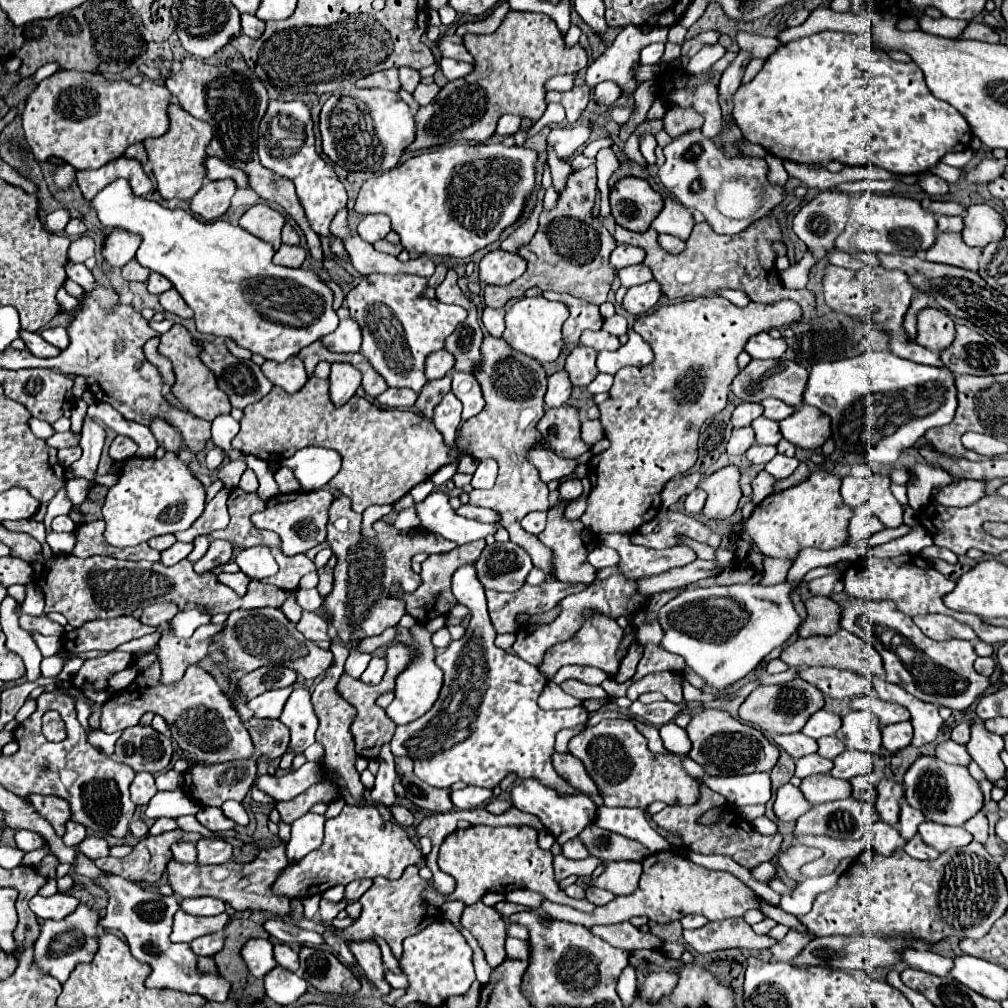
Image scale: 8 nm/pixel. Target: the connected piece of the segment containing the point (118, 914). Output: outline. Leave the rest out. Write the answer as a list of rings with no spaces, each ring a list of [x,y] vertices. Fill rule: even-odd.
[[[106,875],[102,879],[96,879],[96,883],[108,891],[108,911],[99,921],[98,933],[101,933],[101,928],[118,929],[124,933],[132,955],[152,967],[152,973],[146,979],[148,987],[170,987],[184,993],[198,993],[208,1001],[228,999],[230,983],[224,981],[220,975],[196,973],[196,955],[192,953],[190,945],[170,941],[172,919],[180,909],[174,897],[164,897],[160,893],[146,891],[140,885],[116,875]]]

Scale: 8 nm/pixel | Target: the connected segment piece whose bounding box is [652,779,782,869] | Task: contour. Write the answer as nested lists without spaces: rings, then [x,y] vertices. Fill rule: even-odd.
[[[696,779],[698,787],[700,787],[700,797],[694,805],[668,805],[664,807],[660,813],[652,815],[652,823],[662,827],[668,833],[676,833],[682,839],[682,845],[694,853],[700,855],[728,855],[732,857],[738,865],[750,869],[756,867],[764,861],[770,861],[772,857],[778,855],[780,845],[782,845],[782,835],[762,835],[758,833],[744,817],[740,817],[740,813],[734,807],[726,805],[726,799],[718,793],[714,793],[702,779]],[[708,811],[716,811],[718,813],[718,821],[704,825],[700,823],[700,817]]]

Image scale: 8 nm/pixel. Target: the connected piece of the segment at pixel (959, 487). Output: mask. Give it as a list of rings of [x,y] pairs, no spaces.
[[[966,479],[940,487],[940,491],[936,491],[936,503],[946,507],[966,507],[970,503],[976,503],[982,495],[986,495],[984,485],[980,481]]]

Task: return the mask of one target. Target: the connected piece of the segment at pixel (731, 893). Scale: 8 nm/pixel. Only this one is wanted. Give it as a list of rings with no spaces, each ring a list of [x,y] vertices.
[[[674,851],[652,853],[642,861],[642,869],[644,871],[640,877],[640,885],[632,895],[616,897],[614,901],[596,907],[594,913],[582,913],[566,905],[556,905],[548,899],[542,901],[540,909],[554,919],[578,923],[584,927],[592,927],[596,923],[604,923],[604,925],[622,923],[636,915],[644,915],[652,923],[670,923],[690,913],[700,913],[708,921],[722,921],[728,917],[742,917],[744,911],[748,909],[758,909],[758,903],[754,899],[756,895],[742,881],[734,879],[734,875],[726,875],[724,871],[708,871]]]

